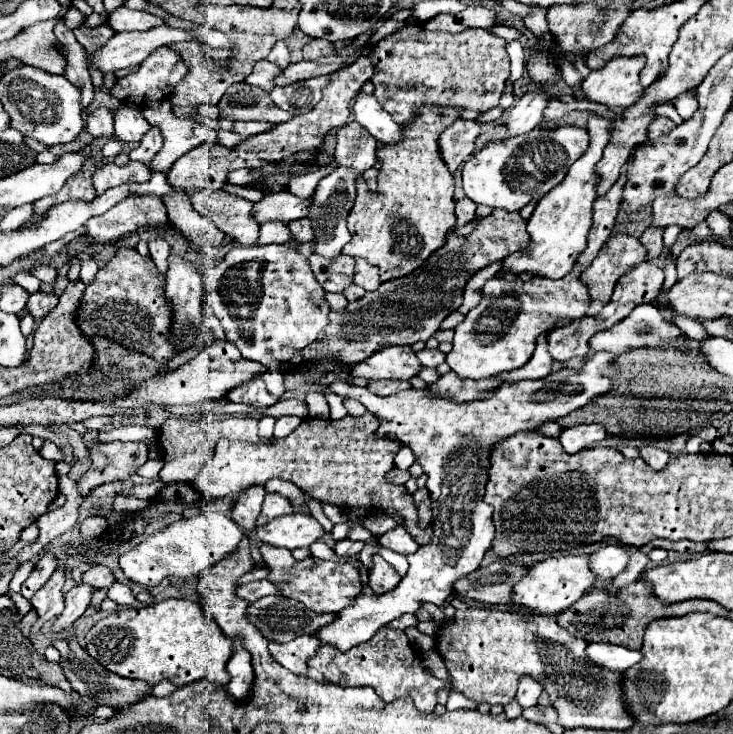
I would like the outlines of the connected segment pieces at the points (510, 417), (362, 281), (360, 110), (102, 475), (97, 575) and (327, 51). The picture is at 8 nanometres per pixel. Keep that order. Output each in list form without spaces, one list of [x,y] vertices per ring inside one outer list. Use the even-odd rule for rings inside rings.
[[[609,353],[589,355],[585,367],[579,371],[563,367],[545,379],[513,385],[505,383],[493,391],[489,399],[471,403],[453,403],[435,393],[423,395],[417,389],[379,397],[365,387],[351,387],[347,381],[331,383],[331,389],[337,395],[349,395],[361,401],[367,411],[379,419],[377,435],[397,439],[403,447],[409,447],[415,453],[415,459],[427,475],[433,511],[433,539],[409,555],[409,573],[393,591],[377,595],[365,585],[357,601],[341,609],[333,623],[315,633],[319,643],[333,645],[339,651],[349,651],[351,647],[365,643],[365,639],[369,641],[381,627],[399,615],[419,611],[425,601],[443,605],[453,593],[451,585],[481,565],[483,555],[495,537],[495,527],[491,523],[493,507],[483,501],[493,447],[519,431],[537,431],[541,425],[585,407],[591,399],[607,395],[615,385],[611,371],[615,359],[617,355]]]
[[[357,257],[355,259],[355,273],[353,273],[353,283],[363,287],[365,291],[375,291],[379,287],[379,271],[365,259]]]
[[[357,95],[353,113],[355,121],[359,121],[379,143],[397,145],[403,139],[403,127],[389,117],[373,95]]]
[[[107,441],[93,443],[87,447],[87,451],[93,465],[77,483],[83,497],[93,487],[99,487],[99,483],[103,485],[117,479],[129,479],[129,475],[147,461],[149,447],[143,441]]]
[[[95,565],[95,567],[91,567],[91,569],[87,569],[83,573],[83,583],[91,585],[91,587],[109,589],[115,583],[115,577],[113,577],[113,573],[105,565]]]
[[[311,39],[305,47],[303,47],[303,59],[305,61],[315,61],[319,57],[325,55],[335,55],[335,47],[329,41],[321,41],[321,39]]]

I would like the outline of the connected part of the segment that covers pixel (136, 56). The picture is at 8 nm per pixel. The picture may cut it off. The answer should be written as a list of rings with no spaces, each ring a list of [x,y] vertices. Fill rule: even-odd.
[[[159,25],[149,31],[125,31],[115,33],[105,47],[101,47],[91,63],[103,73],[115,73],[117,69],[141,65],[149,53],[159,47],[181,43],[181,41],[199,41],[197,31],[173,29],[169,25]]]

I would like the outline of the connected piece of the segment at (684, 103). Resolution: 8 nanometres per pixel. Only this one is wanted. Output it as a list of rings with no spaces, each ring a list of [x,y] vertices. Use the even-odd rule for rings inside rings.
[[[689,93],[689,95],[681,95],[681,97],[675,101],[675,109],[677,109],[677,113],[681,115],[683,121],[691,119],[693,113],[697,111],[697,107],[699,107],[699,103],[697,103],[695,95],[691,95],[691,93]]]

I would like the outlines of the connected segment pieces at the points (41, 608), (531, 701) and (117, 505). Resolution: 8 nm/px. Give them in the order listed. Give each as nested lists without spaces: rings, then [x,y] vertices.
[[[57,569],[51,575],[51,579],[33,595],[31,605],[37,611],[37,615],[49,615],[47,621],[57,617],[57,613],[65,607],[63,605],[63,593],[61,593],[63,583],[65,583],[65,575],[61,569]]]
[[[521,677],[519,681],[519,689],[517,689],[517,695],[515,695],[515,701],[525,709],[525,707],[533,707],[537,705],[537,699],[541,695],[543,687],[541,683],[537,683],[535,679],[531,677]]]
[[[117,495],[113,501],[113,511],[139,511],[147,505],[147,501],[141,501],[137,497],[129,495]]]

